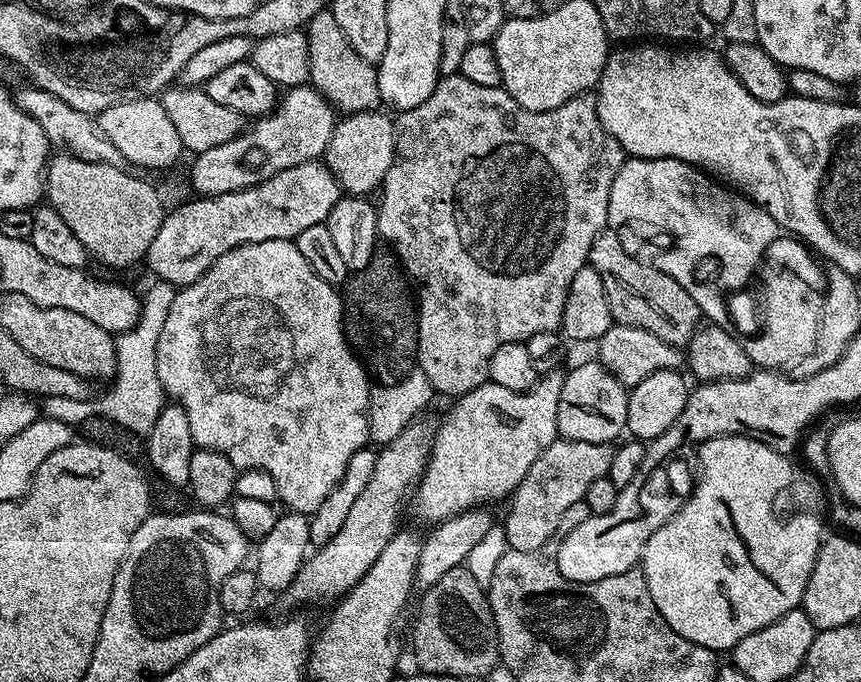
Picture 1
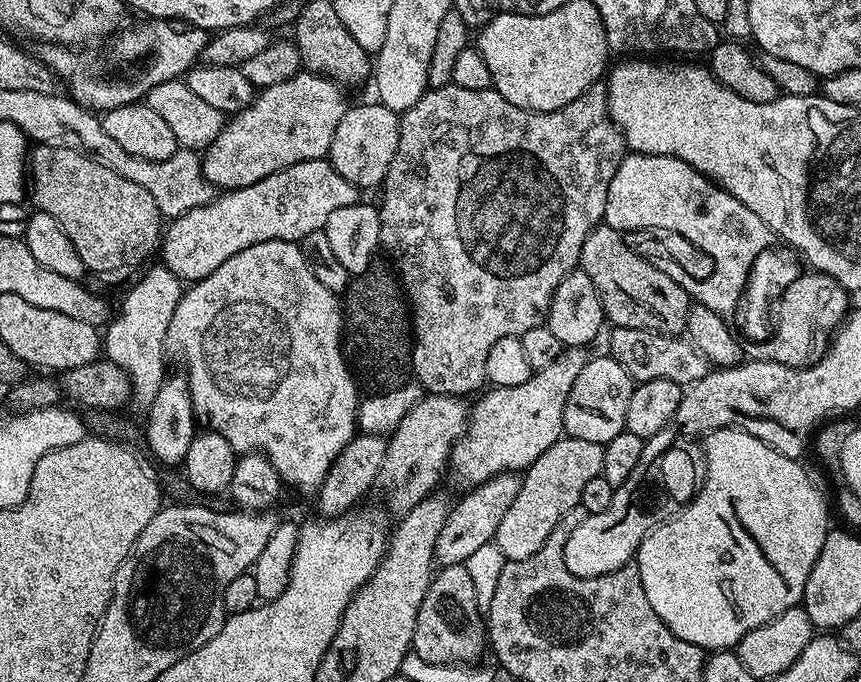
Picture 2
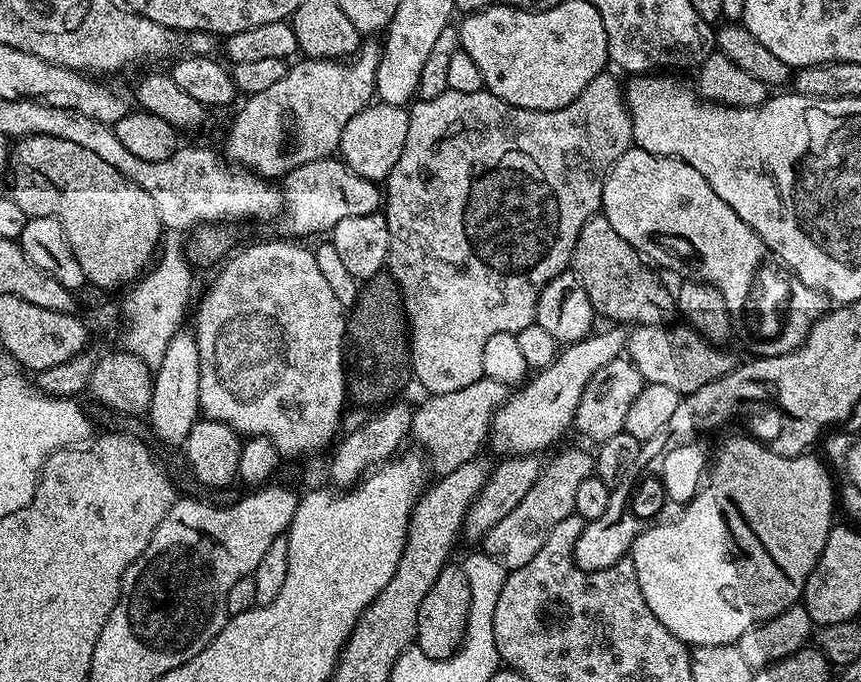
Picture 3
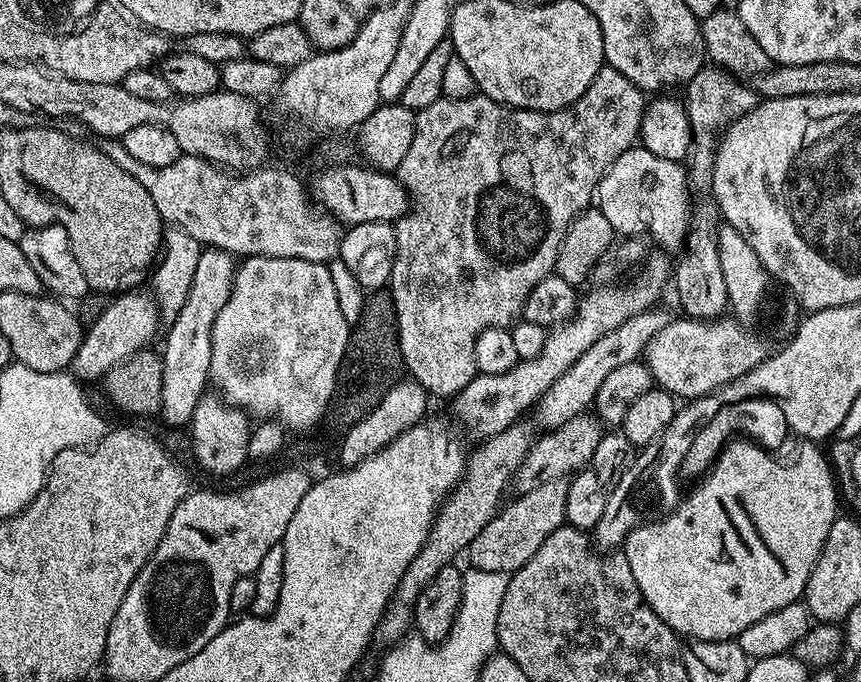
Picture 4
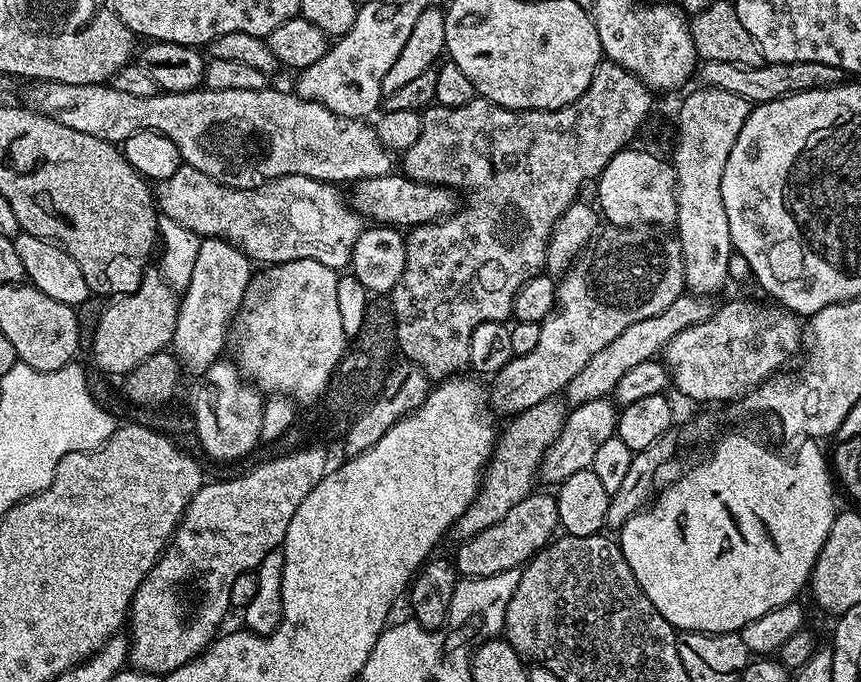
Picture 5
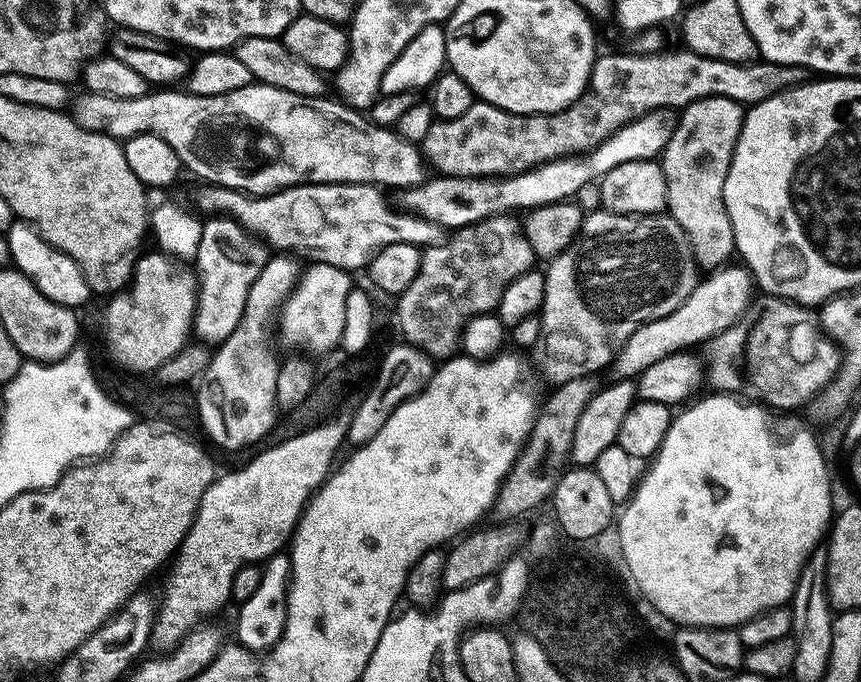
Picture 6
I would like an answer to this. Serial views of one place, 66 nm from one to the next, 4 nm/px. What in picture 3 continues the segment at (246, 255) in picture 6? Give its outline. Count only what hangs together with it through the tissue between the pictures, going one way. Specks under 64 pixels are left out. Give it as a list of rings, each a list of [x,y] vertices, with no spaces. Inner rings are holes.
[[[181,330],[170,338],[166,354],[152,378],[152,401],[146,413],[146,420],[152,423],[152,432],[164,444],[183,445],[196,421],[201,419],[198,378],[200,359],[195,331]]]

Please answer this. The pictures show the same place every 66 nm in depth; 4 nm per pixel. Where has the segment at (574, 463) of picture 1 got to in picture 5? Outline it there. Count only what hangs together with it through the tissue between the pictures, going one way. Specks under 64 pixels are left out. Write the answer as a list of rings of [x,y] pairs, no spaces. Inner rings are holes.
[[[540,490],[533,491],[532,495],[522,498],[506,518],[494,522],[482,530],[482,534],[474,534],[474,538],[463,541],[459,545],[454,563],[457,573],[461,577],[473,580],[486,578],[494,574],[502,574],[506,570],[519,570],[557,535],[560,528],[558,506],[555,495],[548,496]]]

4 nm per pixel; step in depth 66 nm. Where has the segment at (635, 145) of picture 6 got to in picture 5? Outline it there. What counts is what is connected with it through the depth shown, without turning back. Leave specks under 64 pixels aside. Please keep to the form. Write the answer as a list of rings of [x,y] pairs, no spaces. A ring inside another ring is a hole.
[[[389,174],[378,178],[366,178],[351,185],[350,203],[361,217],[382,226],[395,226],[400,230],[411,230],[423,224],[434,224],[449,216],[458,207],[457,189],[444,188],[441,184],[427,184],[412,180],[403,174]]]

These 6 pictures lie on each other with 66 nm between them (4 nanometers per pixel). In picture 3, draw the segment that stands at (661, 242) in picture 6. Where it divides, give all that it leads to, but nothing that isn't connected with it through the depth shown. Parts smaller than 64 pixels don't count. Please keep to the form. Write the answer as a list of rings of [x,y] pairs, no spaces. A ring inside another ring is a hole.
[[[482,379],[451,394],[428,394],[423,398],[420,405],[415,405],[410,436],[421,444],[419,447],[426,453],[431,471],[445,476],[467,460],[477,459],[476,451],[489,439],[492,420],[510,399],[510,388],[502,382]]]

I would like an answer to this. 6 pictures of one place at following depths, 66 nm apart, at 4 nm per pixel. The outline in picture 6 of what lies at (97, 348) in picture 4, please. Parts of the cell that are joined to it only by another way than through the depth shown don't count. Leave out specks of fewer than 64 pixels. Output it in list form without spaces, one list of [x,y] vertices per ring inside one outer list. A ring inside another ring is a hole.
[[[152,250],[152,253],[143,253],[137,257],[135,270],[132,274],[132,282],[123,292],[115,293],[108,304],[108,309],[104,312],[104,340],[108,343],[108,352],[125,368],[128,372],[152,372],[155,373],[167,360],[174,357],[187,343],[187,336],[190,336],[190,327],[195,315],[195,302],[196,302],[196,277],[191,271],[188,272],[183,263],[177,262],[173,257],[167,256],[159,251]]]

